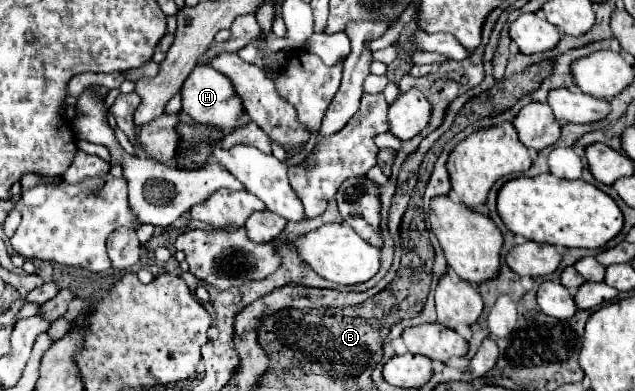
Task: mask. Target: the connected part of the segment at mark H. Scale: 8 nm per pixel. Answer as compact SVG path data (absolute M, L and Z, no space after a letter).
M195 66L195 70L189 74L181 88L183 96L183 112L189 114L197 124L211 126L215 130L221 130L223 134L229 134L241 126L241 118L245 114L245 108L241 106L241 98L237 98L237 90L229 78L221 76L221 72L213 70L211 66Z

